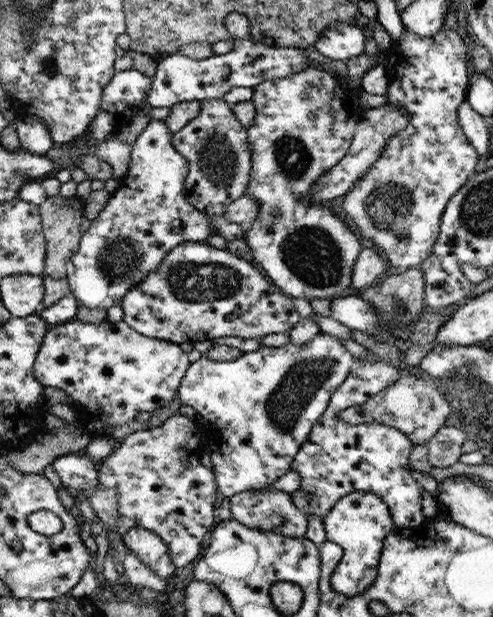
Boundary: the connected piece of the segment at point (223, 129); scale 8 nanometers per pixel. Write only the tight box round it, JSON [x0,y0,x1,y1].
[171,98,253,216]

